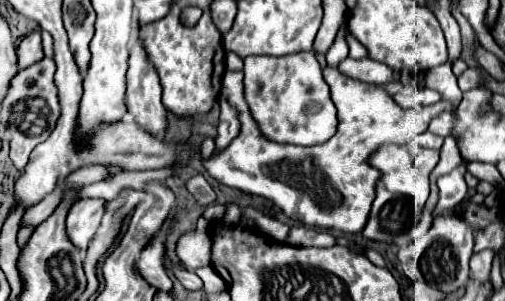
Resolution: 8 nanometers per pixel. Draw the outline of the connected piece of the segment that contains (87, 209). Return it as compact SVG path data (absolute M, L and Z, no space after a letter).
M83 198L75 202L67 216L67 236L71 238L73 246L79 246L79 250L87 250L91 238L95 236L101 218L105 214L105 202Z

